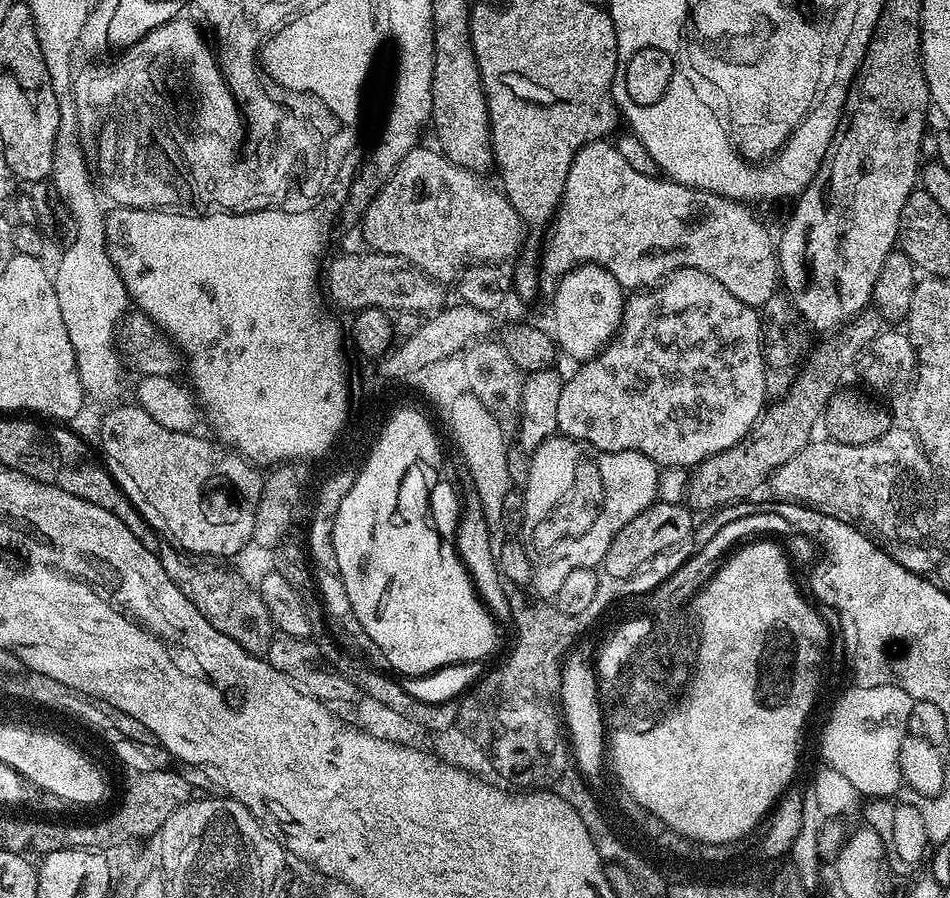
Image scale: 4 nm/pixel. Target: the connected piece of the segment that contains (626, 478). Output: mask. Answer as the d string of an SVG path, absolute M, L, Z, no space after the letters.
M557 434L550 437L546 442L542 442L542 446L538 446L535 452L531 453L529 459L529 482L522 489L525 518L524 525L522 525L519 533L520 536L528 535L528 545L524 548L536 548L536 557L534 559L542 562L542 566L546 566L548 576L552 580L564 580L566 574L570 574L575 568L595 569L597 566L603 565L610 542L614 542L614 538L622 528L634 518L638 518L638 514L642 514L652 504L657 503L660 490L660 474L661 469L658 465L650 458L643 456L641 452L603 452L589 444L571 440L568 436Z

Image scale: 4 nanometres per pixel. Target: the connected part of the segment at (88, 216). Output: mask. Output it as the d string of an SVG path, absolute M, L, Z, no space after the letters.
M58 128L56 133L56 157L54 158L54 166L52 167L52 174L50 177L51 187L55 188L56 193L60 195L60 199L64 201L65 206L70 210L70 214L72 215L72 224L74 225L74 229L76 228L76 237L73 238L72 241L69 242L68 248L66 247L61 251L60 254L60 263L55 265L54 268L54 283L56 286L56 293L58 294L58 307L62 309L62 318L66 322L66 330L70 334L70 342L74 346L74 350L76 351L76 365L78 366L78 374L80 375L80 381L82 382L82 386L84 387L85 397L91 398L92 396L96 400L112 400L115 401L117 397L116 395L120 392L120 364L122 368L122 357L117 351L118 348L118 325L123 321L126 313L130 308L130 297L128 291L126 290L126 286L122 282L122 278L120 277L120 271L116 269L114 266L114 262L110 258L110 254L108 253L108 243L106 242L106 238L104 237L104 222L106 219L105 209L102 207L102 200L98 197L97 189L92 188L88 184L88 176L84 176L84 164L80 164L80 160L76 160L76 156L80 156L80 152L76 152L76 140L73 139L74 130L72 128Z

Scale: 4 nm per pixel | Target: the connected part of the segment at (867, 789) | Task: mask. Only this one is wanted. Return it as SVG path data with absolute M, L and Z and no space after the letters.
M887 684L886 686L870 686L869 688L857 688L855 686L849 687L849 692L844 692L836 700L836 705L832 708L832 713L828 716L828 721L824 724L824 737L820 740L820 752L824 755L823 763L829 768L833 768L838 773L842 774L854 786L854 789L859 792L859 795L864 798L892 798L897 794L900 786L902 788L902 777L899 768L897 749L904 741L906 733L910 728L910 721L912 719L913 698L910 694L903 692L898 686Z

